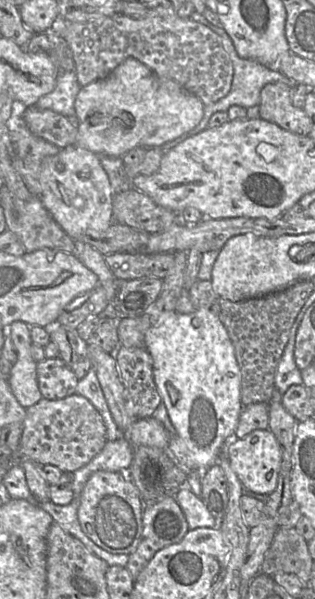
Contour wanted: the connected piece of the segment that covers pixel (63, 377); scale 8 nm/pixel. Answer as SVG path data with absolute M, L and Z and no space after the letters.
M45 358L37 362L36 373L44 399L57 400L75 394L79 380L61 358Z

